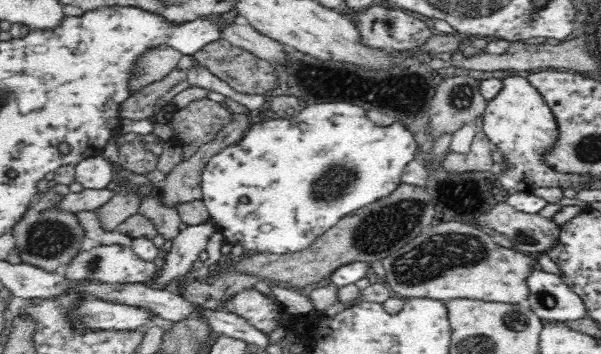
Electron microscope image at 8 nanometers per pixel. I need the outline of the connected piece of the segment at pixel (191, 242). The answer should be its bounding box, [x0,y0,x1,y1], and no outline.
[154,219,217,289]

